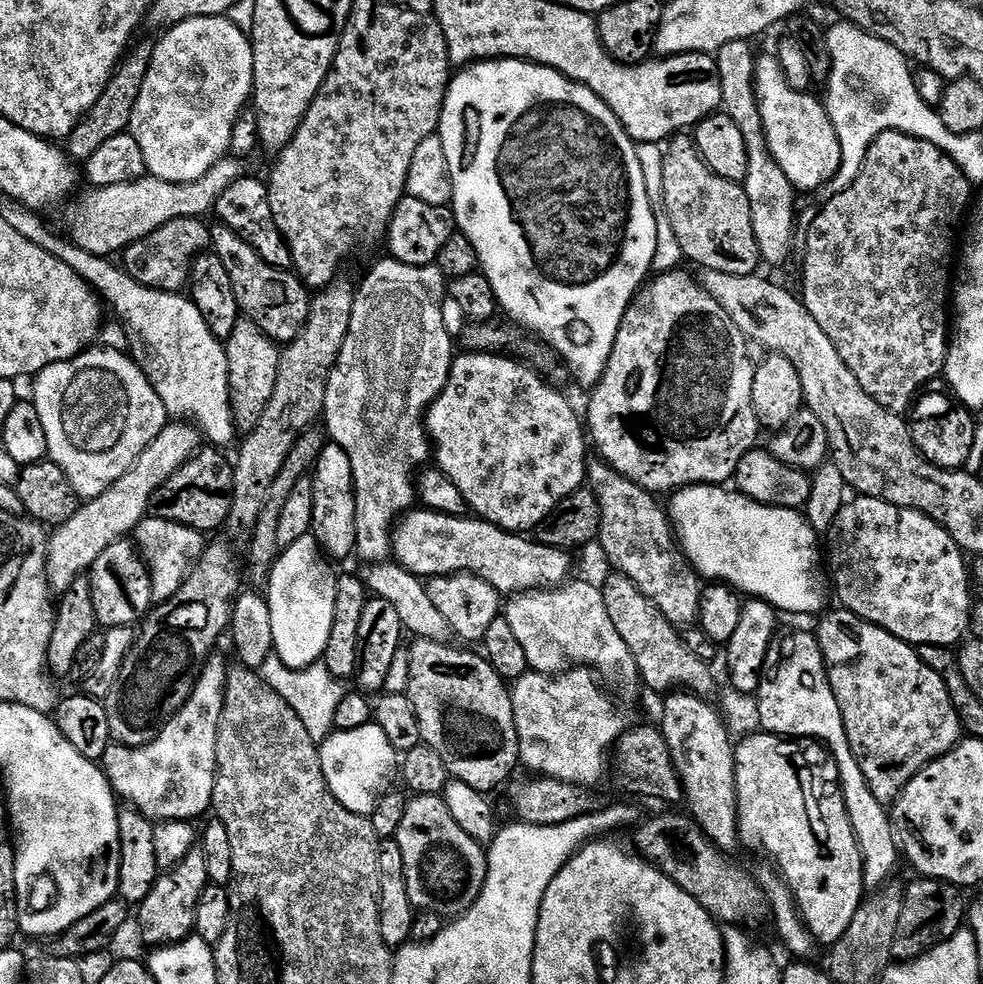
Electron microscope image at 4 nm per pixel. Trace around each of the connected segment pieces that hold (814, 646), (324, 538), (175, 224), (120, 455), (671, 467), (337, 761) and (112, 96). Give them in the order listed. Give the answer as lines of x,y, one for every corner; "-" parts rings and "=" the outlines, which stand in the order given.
796,632
792,636
792,644
784,644
771,657
771,667
776,669
769,671
760,682
757,706
761,712
760,727
765,733
785,738
811,738
817,742
823,742
828,751
836,759
836,765
840,771
840,785
844,788
844,801
846,810
850,814
852,832
856,835
856,841
860,844
860,851
864,855
864,886
865,889
880,888
896,872
896,863
902,860
898,851
898,836
894,831
894,820
889,809
870,794
866,778
850,750
850,742
846,738
846,726
842,722
842,710
838,706
838,698
834,698
834,690
828,681
828,667
824,665
824,652
820,648
819,639
808,632
=
325,443
314,467
314,518
312,519
313,536
333,561
344,560
351,552
357,551
356,519
356,470
353,457
340,444
=
178,218
154,230
144,240
130,245
122,256
128,263
128,275
133,276
138,283
145,284
147,288
157,288
163,292
187,289
194,276
194,265
205,255
210,244
210,228
204,222
200,218
=
94,346
90,349
85,349
74,359
63,360
60,363
52,363
53,368
56,368
60,372
60,376
56,376
58,372
54,370
54,386
58,384
56,390
50,390
50,386
44,386
44,398
50,398
50,392
58,392
60,396
60,402
48,402
46,400
46,408
42,408
42,402
40,400
32,400
35,408
39,412
39,417
42,418
43,429
46,430
49,459
59,465
61,469
67,474
71,484
74,486
77,495
84,500
89,500
94,497
101,496
109,486
114,485
117,481
121,480
129,469
135,467
139,461
138,458
145,452
146,448
152,443
152,445
159,439
163,428
170,422
170,417
166,406
155,390
152,381
148,378
145,369
139,364
139,366
130,358
125,351
113,350
105,346
=
682,271
659,273
655,278
649,279
632,299
618,326
618,338
614,342
614,350
610,354
608,365
602,370
601,376
604,377
592,392
592,401
588,404
588,416
586,412
587,431
590,433
595,449
597,446
604,455
601,456
603,461
611,464
612,468
618,470
626,479
632,480
638,487
644,488
651,494
659,494
658,492
671,494
679,489
688,488
691,484
727,485
736,475
738,462
742,462
744,455
757,447
756,435
762,431
752,401
757,365
754,360
752,364
752,356
748,353
750,341
744,330
734,324
726,309
704,289
701,281
696,276
692,277
690,273
=
371,722
358,729
333,731
325,737
319,749
322,772
326,774
334,798
338,798
346,810
371,817
385,793
393,787
392,779
398,776
398,753
394,746
390,746
390,738
=
150,42
136,49
129,62
125,61
119,67
119,70
105,88
104,94
100,96
100,100
92,108
92,111
73,130
66,141
66,150
75,161
86,162
103,143
110,141
111,138
127,131
131,127
134,106
137,105
141,88
145,82
145,76
148,73
149,66
152,65
155,50
155,45

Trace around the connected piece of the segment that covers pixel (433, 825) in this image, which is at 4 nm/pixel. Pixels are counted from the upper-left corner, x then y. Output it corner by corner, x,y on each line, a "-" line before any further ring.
413,795
407,801
405,814
394,839
401,846
402,860
405,863
405,884
409,888
408,896
413,909
423,912
437,912
443,918
459,918
471,908
482,894
482,886
488,875
488,853
485,845
476,841
470,834
462,830
458,822
450,819
438,822
448,811
443,795

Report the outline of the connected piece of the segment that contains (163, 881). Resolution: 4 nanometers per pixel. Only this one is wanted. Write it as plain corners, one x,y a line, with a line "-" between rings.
198,848
193,849
179,866
159,875
147,899
139,905
144,938
151,946
176,944
193,935
200,898
210,882
208,864
200,851

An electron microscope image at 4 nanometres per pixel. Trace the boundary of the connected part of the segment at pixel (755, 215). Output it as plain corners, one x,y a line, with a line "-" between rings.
767,145
764,148
764,172
752,172
752,165
760,168
760,160
748,160
747,178
744,181
745,192
751,200
752,221
756,245
759,247
761,259
766,263
778,266
784,263
792,254
794,238
796,236
796,199
795,188
786,174
778,166
776,159

